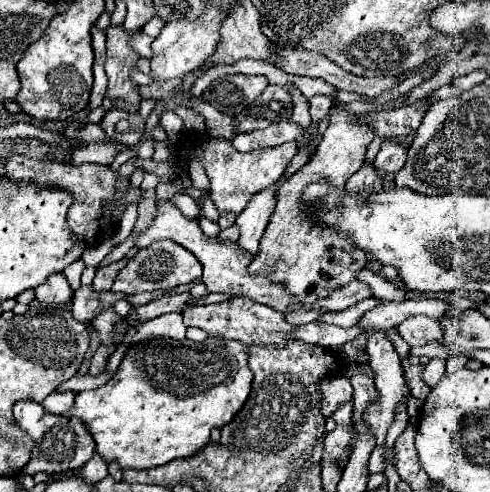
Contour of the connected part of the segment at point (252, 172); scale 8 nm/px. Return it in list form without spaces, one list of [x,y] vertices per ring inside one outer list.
[[[209,138],[207,148],[203,150],[203,154],[199,158],[201,158],[203,168],[210,180],[209,197],[217,206],[217,210],[219,212],[241,214],[255,192],[271,186],[271,182],[275,184],[283,176],[287,164],[295,156],[295,150],[297,150],[297,144],[295,142],[287,142],[287,144],[281,144],[281,146],[259,148],[259,150],[243,154],[243,152],[237,152],[231,146],[229,140]]]

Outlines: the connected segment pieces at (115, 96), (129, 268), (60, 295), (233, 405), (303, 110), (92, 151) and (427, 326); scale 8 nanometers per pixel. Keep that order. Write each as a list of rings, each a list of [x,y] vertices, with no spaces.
[[[109,26],[107,30],[107,60],[105,60],[105,74],[107,74],[107,92],[105,96],[117,104],[123,100],[123,110],[133,114],[139,110],[141,96],[137,94],[137,84],[131,82],[129,72],[135,70],[135,62],[139,54],[135,54],[127,40],[133,32],[125,30],[123,26]]]
[[[163,239],[153,242],[149,248],[141,248],[139,254],[129,260],[129,264],[119,272],[111,292],[123,292],[123,294],[151,292],[179,284],[191,284],[193,280],[201,278],[201,274],[203,274],[203,266],[199,266],[199,260],[189,250],[169,239]]]
[[[53,274],[45,284],[35,288],[35,298],[47,304],[69,304],[73,298],[73,290],[63,274]]]
[[[159,338],[131,346],[119,372],[105,386],[81,392],[71,406],[71,414],[81,418],[95,438],[97,452],[105,462],[115,460],[121,468],[155,468],[177,458],[189,458],[209,444],[213,428],[223,428],[243,408],[251,392],[253,374],[247,368],[247,344],[209,338],[205,342]]]
[[[287,84],[287,88],[289,88],[289,92],[291,92],[291,96],[293,96],[293,102],[295,102],[291,122],[299,124],[301,128],[307,128],[309,122],[311,122],[311,118],[309,118],[309,102],[307,102],[307,98],[305,98],[293,84]]]
[[[89,142],[89,144],[85,144],[83,148],[79,148],[71,154],[71,162],[75,162],[75,164],[93,162],[93,164],[111,166],[117,152],[119,150],[111,142]]]
[[[411,316],[397,326],[397,332],[411,348],[441,342],[445,338],[445,330],[441,328],[441,324],[429,316]]]

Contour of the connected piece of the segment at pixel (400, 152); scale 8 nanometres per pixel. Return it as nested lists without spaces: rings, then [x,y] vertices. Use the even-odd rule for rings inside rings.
[[[383,140],[373,166],[379,170],[379,174],[395,174],[405,166],[405,160],[405,148],[393,140]]]

